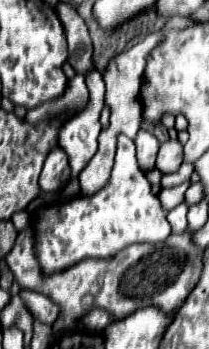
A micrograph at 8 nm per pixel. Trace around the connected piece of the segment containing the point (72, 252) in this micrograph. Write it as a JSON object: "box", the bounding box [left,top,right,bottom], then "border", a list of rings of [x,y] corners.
{"box":[32,136,170,274],"border":[[[126,136],[118,138],[118,152],[106,188],[102,188],[94,196],[78,196],[60,202],[56,206],[44,206],[32,216],[32,224],[36,228],[36,256],[44,274],[62,272],[86,258],[112,258],[116,252],[120,252],[130,244],[138,244],[138,242],[156,244],[170,236],[170,224],[166,220],[166,212],[162,210],[160,200],[154,194],[150,194],[150,182],[144,178],[136,162],[134,142]]]}

